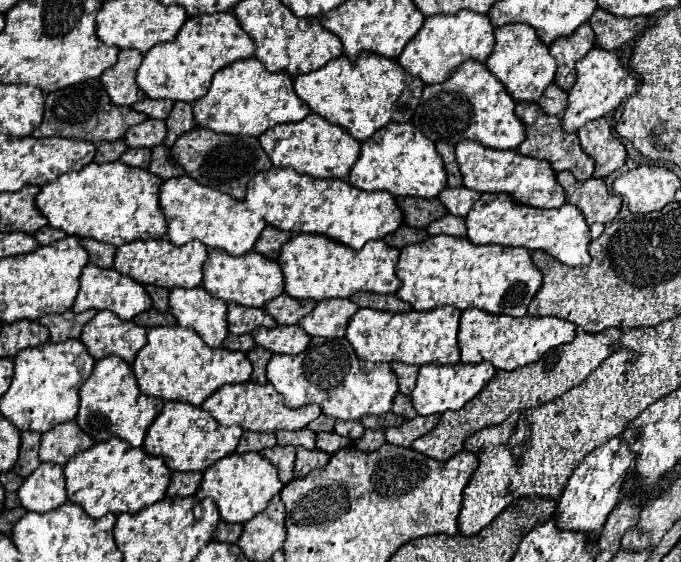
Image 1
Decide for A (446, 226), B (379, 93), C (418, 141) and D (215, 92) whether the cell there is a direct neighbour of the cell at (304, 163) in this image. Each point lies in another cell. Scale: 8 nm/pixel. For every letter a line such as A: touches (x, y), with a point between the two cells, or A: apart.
A: apart
B: touches (337, 124)
C: touches (355, 161)
D: touches (284, 122)

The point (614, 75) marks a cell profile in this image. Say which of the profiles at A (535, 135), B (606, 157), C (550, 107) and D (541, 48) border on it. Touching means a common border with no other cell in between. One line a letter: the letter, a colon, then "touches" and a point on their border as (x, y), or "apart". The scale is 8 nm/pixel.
A: touches (564, 128)
B: touches (592, 120)
C: touches (566, 103)
D: apart

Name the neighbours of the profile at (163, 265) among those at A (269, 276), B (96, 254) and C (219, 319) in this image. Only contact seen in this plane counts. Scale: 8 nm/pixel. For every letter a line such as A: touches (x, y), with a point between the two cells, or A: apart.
A: touches (202, 267)
B: touches (114, 257)
C: touches (185, 287)

